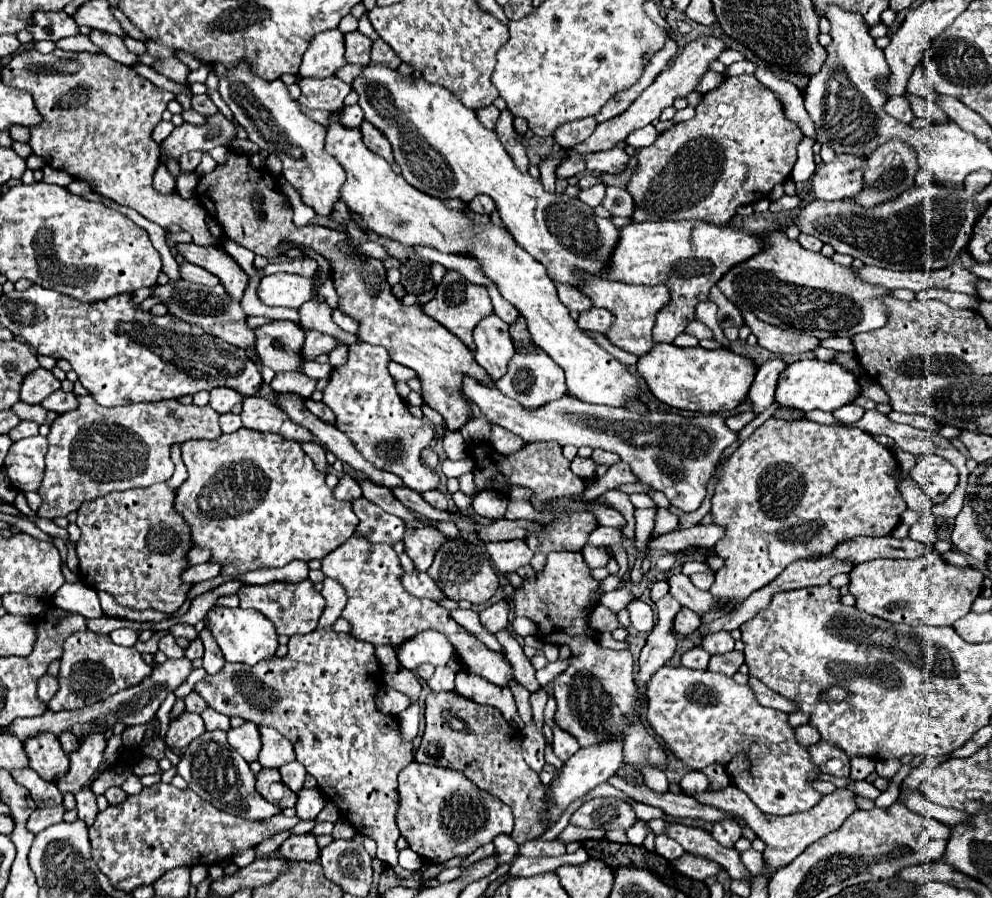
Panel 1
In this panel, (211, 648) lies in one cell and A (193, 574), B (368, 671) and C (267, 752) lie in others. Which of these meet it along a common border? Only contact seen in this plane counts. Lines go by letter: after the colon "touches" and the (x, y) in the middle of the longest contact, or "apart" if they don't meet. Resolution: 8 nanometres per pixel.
A: apart
B: touches (219, 671)
C: apart

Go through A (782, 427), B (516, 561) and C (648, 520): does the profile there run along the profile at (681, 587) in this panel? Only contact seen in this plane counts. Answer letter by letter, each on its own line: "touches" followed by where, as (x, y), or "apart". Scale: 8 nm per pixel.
A: touches (712, 604)
B: apart
C: apart

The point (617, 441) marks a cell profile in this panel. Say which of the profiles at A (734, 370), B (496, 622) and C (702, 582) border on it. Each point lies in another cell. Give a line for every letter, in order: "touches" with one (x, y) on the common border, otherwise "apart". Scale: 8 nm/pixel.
A: touches (709, 413)
B: apart
C: apart

